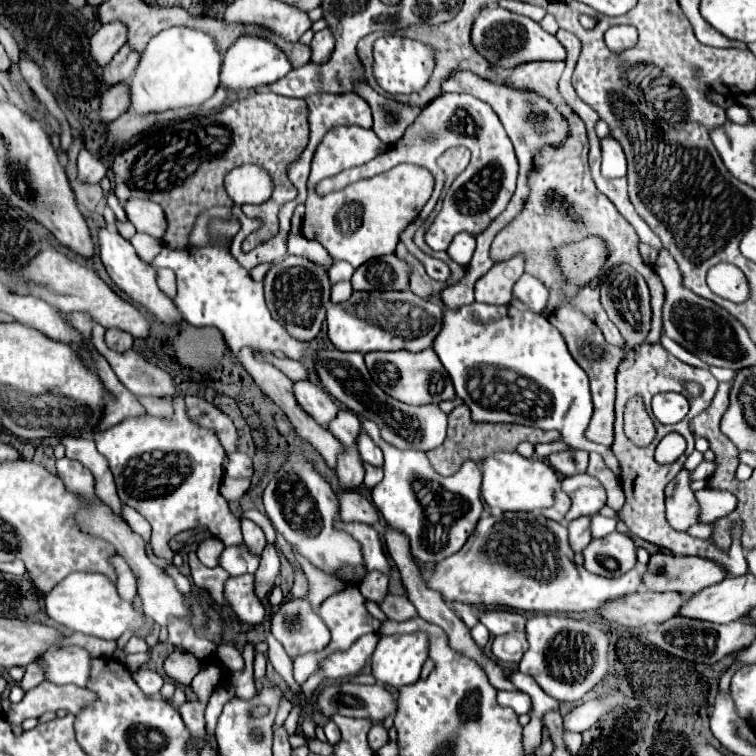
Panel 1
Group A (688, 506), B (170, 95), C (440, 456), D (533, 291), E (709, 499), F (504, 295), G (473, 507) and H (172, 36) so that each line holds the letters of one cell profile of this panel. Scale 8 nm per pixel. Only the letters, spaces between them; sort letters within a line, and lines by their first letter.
A
B H
C
D
E
F
G

